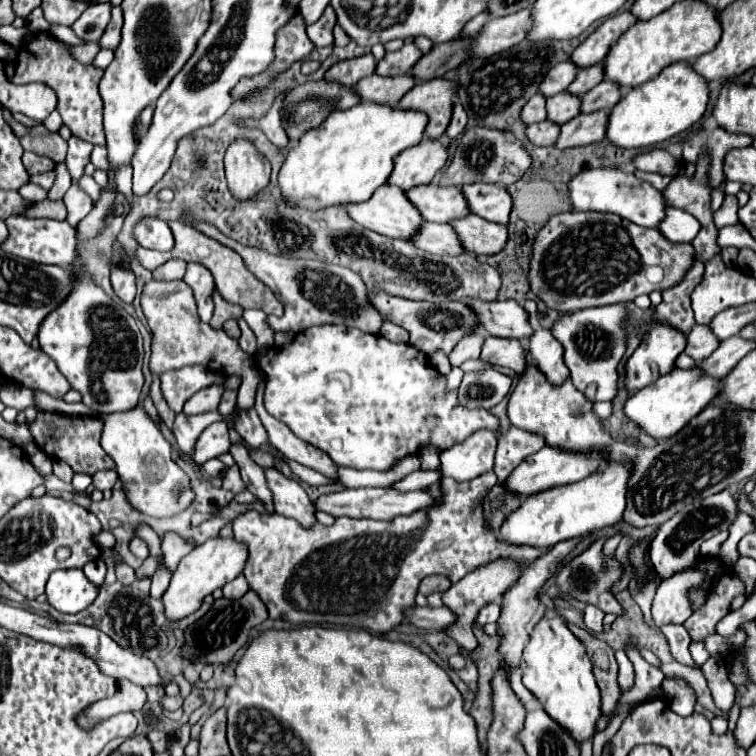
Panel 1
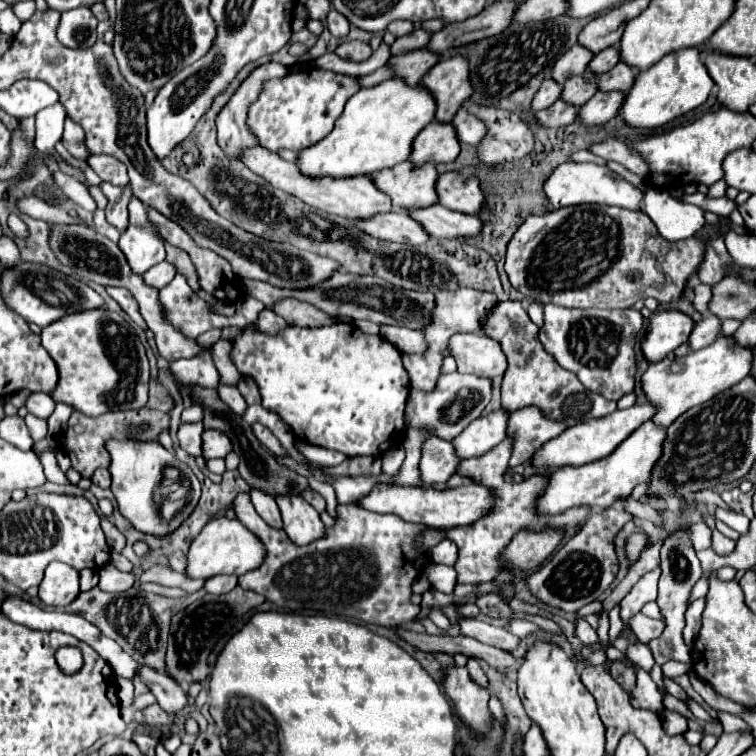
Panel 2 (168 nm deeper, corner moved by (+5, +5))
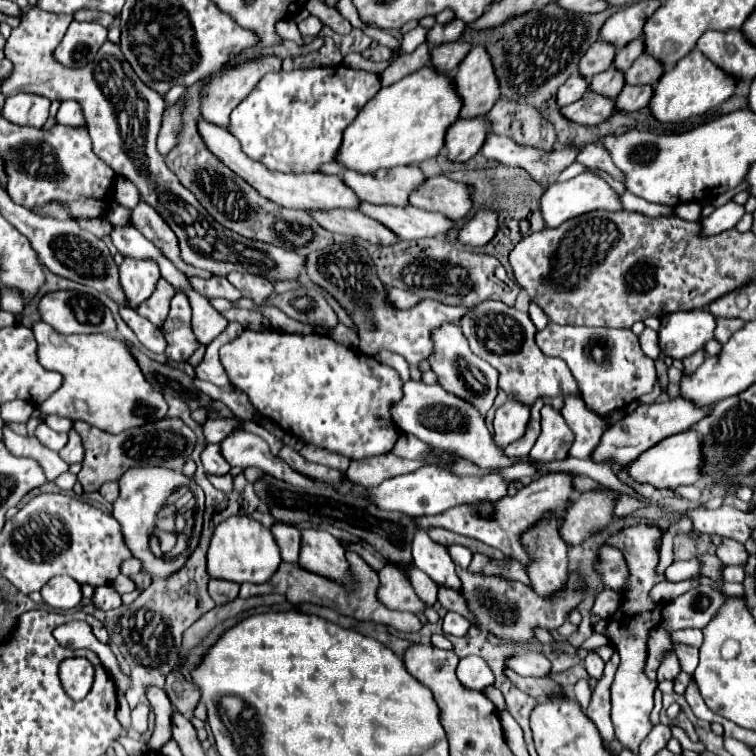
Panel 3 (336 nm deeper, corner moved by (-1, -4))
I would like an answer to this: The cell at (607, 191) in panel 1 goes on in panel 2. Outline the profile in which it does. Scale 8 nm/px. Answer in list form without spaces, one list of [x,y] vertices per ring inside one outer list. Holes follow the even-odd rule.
[[[564,162],[560,164],[544,182],[544,194],[548,198],[548,208],[558,210],[562,206],[578,206],[578,204],[606,204],[606,206],[622,206],[630,210],[640,210],[640,202],[644,192],[610,172],[606,166],[598,164],[576,164]]]

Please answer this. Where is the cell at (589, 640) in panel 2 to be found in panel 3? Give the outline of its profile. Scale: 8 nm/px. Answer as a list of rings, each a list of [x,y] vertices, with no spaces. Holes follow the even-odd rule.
[[[592,649],[588,651],[586,659],[584,659],[584,665],[586,665],[586,671],[592,679],[600,679],[602,677],[602,669],[604,669],[604,661],[600,659],[600,655]]]

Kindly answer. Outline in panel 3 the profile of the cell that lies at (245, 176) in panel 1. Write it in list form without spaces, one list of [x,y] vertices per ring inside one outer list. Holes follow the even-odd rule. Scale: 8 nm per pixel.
[[[262,57],[256,61],[246,61],[236,69],[214,77],[206,87],[202,97],[202,117],[208,123],[228,129],[230,111],[248,97],[248,93],[258,85],[258,81],[272,71],[280,71],[282,61],[278,57]]]

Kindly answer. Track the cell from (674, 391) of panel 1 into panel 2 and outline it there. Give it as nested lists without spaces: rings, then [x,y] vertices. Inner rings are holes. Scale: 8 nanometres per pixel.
[[[718,336],[710,346],[698,352],[690,352],[682,358],[666,356],[664,360],[652,362],[646,374],[642,376],[642,388],[648,400],[658,408],[658,414],[654,416],[652,422],[670,426],[678,416],[682,416],[690,408],[704,404],[718,392],[738,384],[744,376],[750,374],[752,360],[754,360],[752,348],[738,346],[732,336]]]

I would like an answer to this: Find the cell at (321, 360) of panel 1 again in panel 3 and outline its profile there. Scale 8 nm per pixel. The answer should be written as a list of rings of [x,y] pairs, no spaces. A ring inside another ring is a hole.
[[[246,329],[234,341],[220,349],[224,371],[234,387],[250,397],[250,403],[260,415],[274,421],[286,433],[296,435],[306,445],[328,449],[348,459],[368,459],[386,455],[396,445],[402,431],[396,427],[390,415],[392,403],[400,401],[402,379],[396,369],[376,361],[372,355],[364,355],[356,349],[336,343],[328,335],[294,335],[282,331],[250,331]]]

